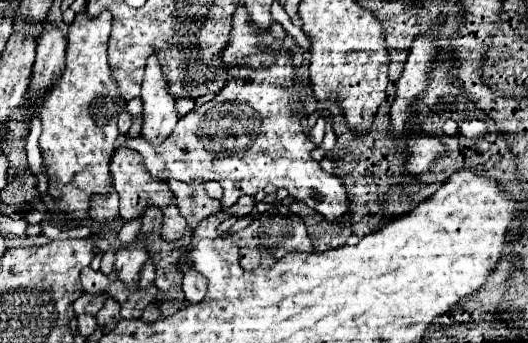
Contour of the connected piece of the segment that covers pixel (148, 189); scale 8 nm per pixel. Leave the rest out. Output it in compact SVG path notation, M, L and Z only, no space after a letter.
M119 147L115 153L113 153L113 159L109 163L109 169L111 169L111 179L113 179L113 187L115 191L119 193L121 197L121 205L119 205L119 217L123 221L129 221L133 217L139 217L143 215L145 207L151 203L151 205L157 205L161 211L163 211L163 239L165 241L175 241L175 231L185 231L183 227L187 227L185 219L181 217L179 209L175 207L175 199L173 199L173 193L169 191L167 183L165 181L159 181L159 179L153 179L149 175L149 171L145 169L143 165L143 159L137 151L133 149L125 149L125 147Z

